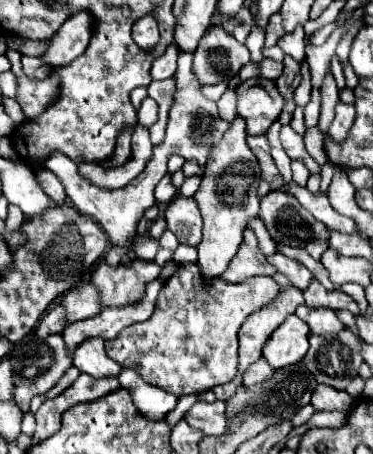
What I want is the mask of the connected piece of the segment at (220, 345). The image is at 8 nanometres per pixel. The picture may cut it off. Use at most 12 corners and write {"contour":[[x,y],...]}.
{"contour":[[180,265],[154,315],[106,353],[176,397],[236,377],[240,325],[264,275]]}

